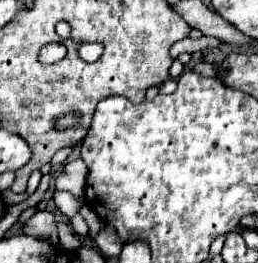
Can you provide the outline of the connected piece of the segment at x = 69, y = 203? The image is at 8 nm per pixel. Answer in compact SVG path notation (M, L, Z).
M54 190L54 204L56 204L58 210L60 210L64 216L68 216L68 218L80 210L80 206L78 206L80 202L74 200L74 196L68 194L68 192L64 192L64 190Z

